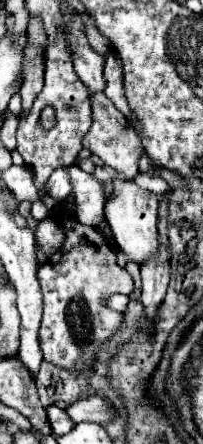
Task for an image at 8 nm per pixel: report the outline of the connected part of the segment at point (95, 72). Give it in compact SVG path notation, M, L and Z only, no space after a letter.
M82 16L82 22L74 22L74 26L70 26L70 46L74 46L76 74L86 84L90 94L104 92L104 88L106 88L106 78L104 78L106 54L98 54L88 44L86 34L84 34L84 16Z

